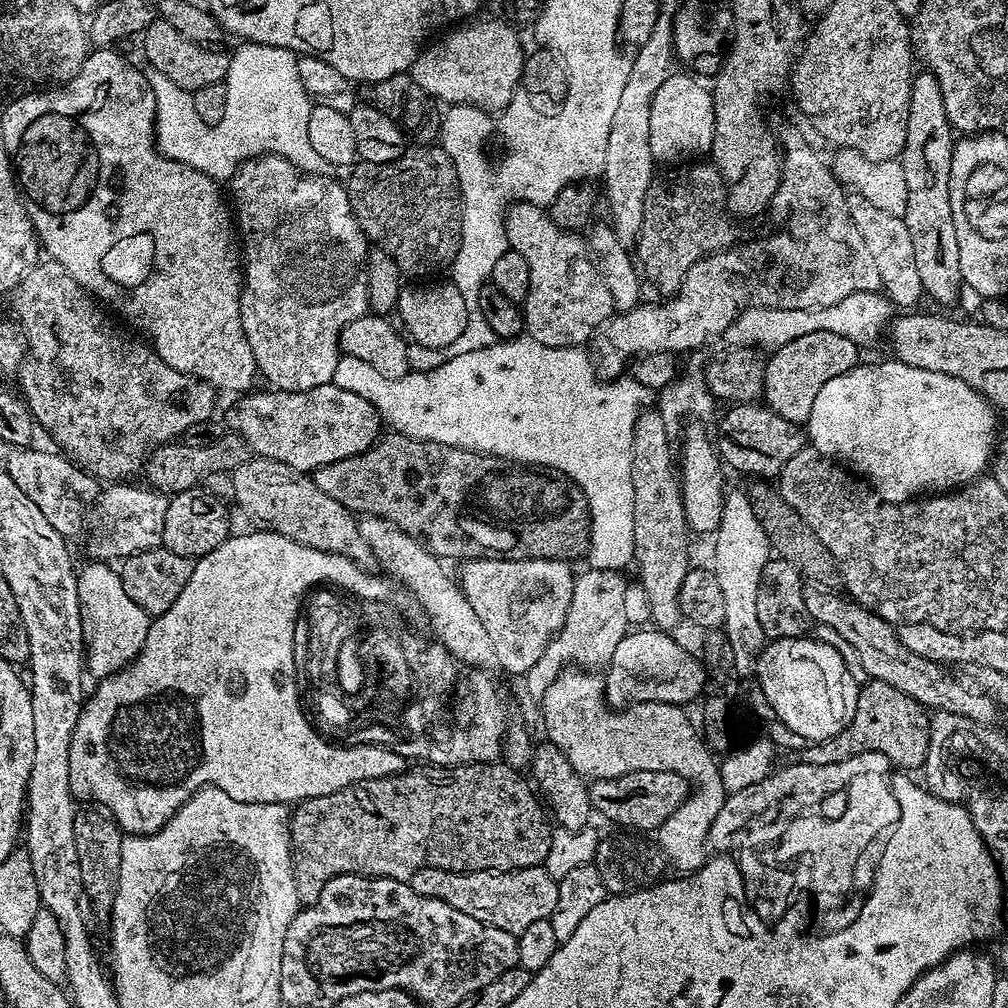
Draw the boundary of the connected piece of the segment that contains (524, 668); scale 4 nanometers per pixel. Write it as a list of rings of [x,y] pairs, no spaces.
[[[477,558],[463,561],[459,565],[458,583],[461,591],[478,614],[486,635],[494,646],[495,663],[501,664],[512,676],[523,677],[542,657],[548,641],[558,635],[566,622],[577,577],[572,574],[573,565],[567,560],[498,560]]]

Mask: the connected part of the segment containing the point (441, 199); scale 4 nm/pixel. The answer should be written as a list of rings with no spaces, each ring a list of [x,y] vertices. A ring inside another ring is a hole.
[[[431,143],[405,147],[404,153],[394,162],[366,162],[360,160],[346,179],[352,213],[364,235],[375,247],[381,248],[399,266],[405,277],[428,278],[431,272],[440,272],[451,265],[458,254],[462,234],[460,183],[454,162],[444,153],[443,147]]]

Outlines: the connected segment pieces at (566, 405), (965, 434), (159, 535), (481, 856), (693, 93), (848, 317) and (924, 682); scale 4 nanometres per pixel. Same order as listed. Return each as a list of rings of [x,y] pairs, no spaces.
[[[521,334],[513,336],[511,340],[500,340],[489,348],[458,354],[458,358],[450,358],[429,372],[409,371],[407,376],[380,374],[374,370],[374,366],[370,366],[370,362],[344,354],[334,370],[332,383],[342,390],[350,390],[350,394],[358,394],[358,398],[366,398],[366,402],[376,407],[381,421],[393,432],[419,440],[442,442],[462,450],[482,452],[486,456],[499,456],[501,460],[511,460],[521,466],[567,472],[588,500],[588,564],[592,568],[624,570],[627,564],[633,563],[632,439],[636,419],[647,405],[644,403],[650,392],[631,378],[601,378],[591,355],[583,347],[542,346],[542,342],[534,342],[532,336]]]
[[[889,358],[881,364],[861,363],[846,374],[838,374],[838,378],[830,378],[830,382],[818,390],[818,398],[814,398],[806,436],[816,451],[850,466],[857,477],[866,478],[880,499],[904,504],[929,494],[963,488],[985,475],[998,443],[995,415],[993,405],[983,392],[975,392],[958,377],[922,370]]]
[[[116,482],[101,491],[99,501],[94,508],[94,516],[96,512],[96,537],[93,538],[92,545],[88,548],[89,554],[92,555],[89,557],[100,562],[112,562],[115,556],[117,558],[133,556],[142,550],[159,548],[163,545],[169,497],[151,486],[139,488],[138,485],[132,483],[136,482]]]
[[[493,762],[424,769],[425,772],[405,770],[395,776],[360,780],[334,794],[322,794],[295,805],[290,816],[292,873],[301,905],[313,904],[318,894],[322,894],[322,886],[336,876],[377,876],[408,882],[423,868],[512,872],[516,868],[538,868],[545,863],[554,828],[544,817],[545,805],[536,801],[533,785],[516,776],[515,767]]]
[[[669,73],[667,80],[662,82],[654,94],[654,102],[651,103],[650,152],[653,161],[659,165],[678,162],[684,164],[701,157],[698,156],[700,154],[707,155],[712,149],[714,128],[712,93],[695,75],[681,73]]]
[[[859,292],[842,298],[834,306],[825,308],[762,308],[753,306],[744,309],[732,324],[730,336],[737,340],[737,345],[751,346],[757,350],[775,350],[802,338],[802,334],[814,334],[814,330],[830,330],[830,334],[842,334],[861,346],[872,344],[889,325],[894,308],[880,292]]]
[[[816,586],[805,587],[804,594],[812,621],[837,632],[856,651],[865,677],[886,682],[886,686],[894,686],[894,690],[902,690],[902,694],[914,698],[929,710],[953,712],[977,722],[992,722],[988,720],[995,718],[997,701],[979,690],[968,689],[958,677],[948,673],[951,671],[945,665],[906,650],[900,641],[899,631],[877,612],[853,602],[847,595],[836,596],[840,594]]]

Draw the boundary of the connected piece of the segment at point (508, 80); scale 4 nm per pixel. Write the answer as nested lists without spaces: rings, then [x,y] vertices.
[[[499,18],[480,19],[445,31],[441,40],[433,39],[412,63],[410,75],[437,102],[445,100],[448,106],[472,104],[485,110],[503,110],[521,87],[526,48],[520,45],[520,36],[511,23]]]

